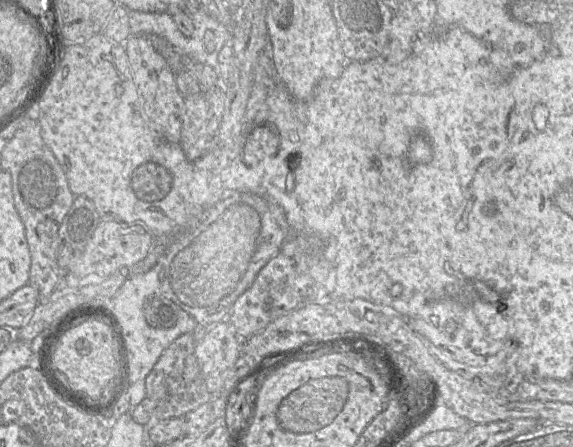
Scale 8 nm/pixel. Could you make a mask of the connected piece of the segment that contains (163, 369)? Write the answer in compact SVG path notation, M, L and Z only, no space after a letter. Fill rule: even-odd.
M192 333L179 336L166 348L146 378L146 393L147 397L156 403L153 422L184 417L212 400L195 355L195 341Z

